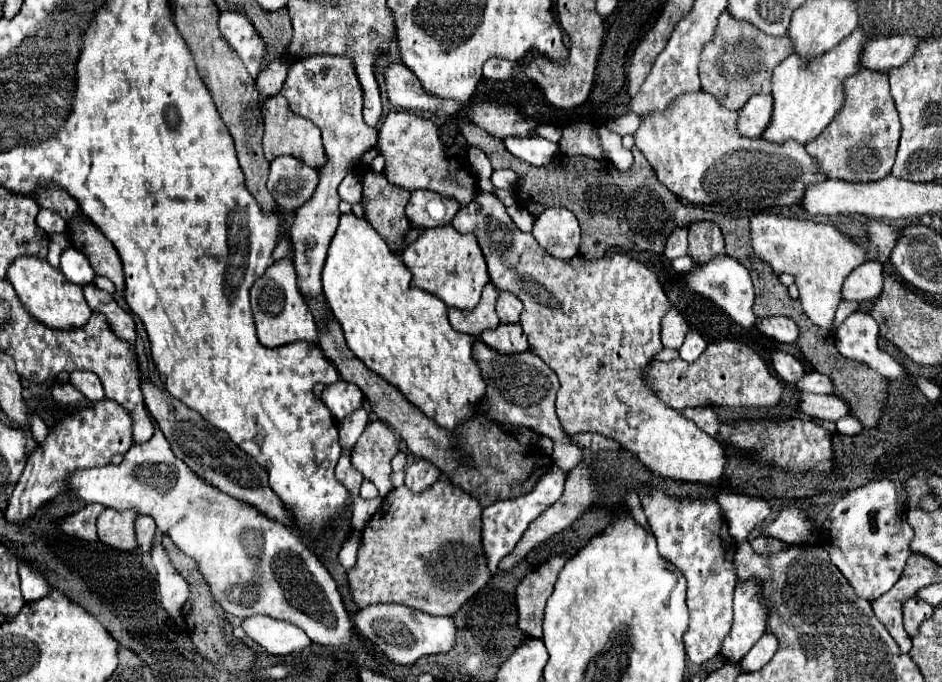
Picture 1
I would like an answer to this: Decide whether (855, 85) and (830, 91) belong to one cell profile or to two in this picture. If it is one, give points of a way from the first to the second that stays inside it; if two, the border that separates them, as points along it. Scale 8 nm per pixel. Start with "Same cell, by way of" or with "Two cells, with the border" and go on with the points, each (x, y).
Two cells, with the border (823, 130), (843, 108), (843, 81), (846, 81), (847, 77), (860, 72), (862, 68)

